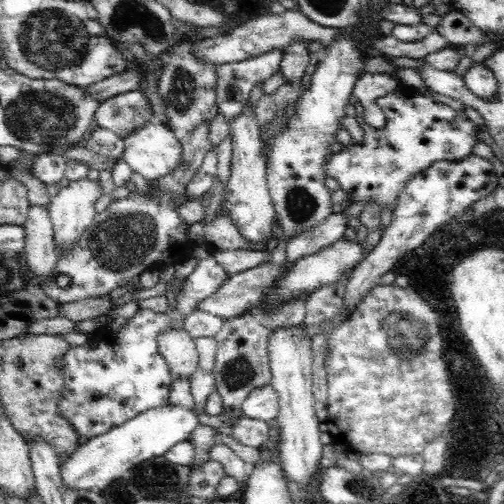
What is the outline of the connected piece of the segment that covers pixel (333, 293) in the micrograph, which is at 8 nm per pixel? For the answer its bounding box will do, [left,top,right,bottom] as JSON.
[303,283,345,326]

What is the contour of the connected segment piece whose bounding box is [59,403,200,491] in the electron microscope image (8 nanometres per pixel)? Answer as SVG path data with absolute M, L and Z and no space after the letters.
M170 403L168 406L150 408L104 434L88 439L79 445L70 458L60 462L64 487L68 486L75 491L110 488L112 482L122 478L122 474L136 464L153 462L155 457L166 454L174 444L188 440L190 432L199 425L198 416L184 406L181 408Z

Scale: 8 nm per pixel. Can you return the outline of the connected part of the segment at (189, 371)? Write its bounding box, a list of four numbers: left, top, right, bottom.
[158,330,198,380]

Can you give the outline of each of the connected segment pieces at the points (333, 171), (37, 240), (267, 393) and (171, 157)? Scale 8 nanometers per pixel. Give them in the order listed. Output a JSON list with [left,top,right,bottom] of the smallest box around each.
[[323,86,485,218],[24,205,58,284],[242,384,279,424],[124,122,182,181]]

